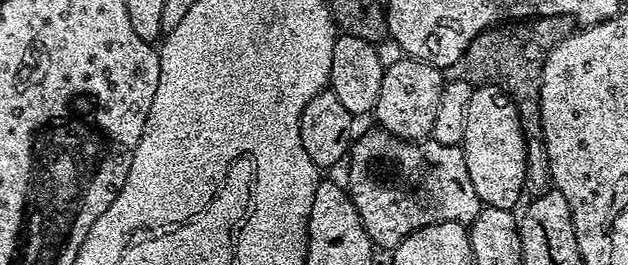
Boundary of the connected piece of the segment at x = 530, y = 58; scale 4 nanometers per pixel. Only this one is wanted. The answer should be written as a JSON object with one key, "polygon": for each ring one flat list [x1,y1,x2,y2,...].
{"polygon":[[516,21,511,25,500,25,495,29,489,29,484,34,474,37,474,41,470,41,470,45,462,53,462,57,458,57,454,65,446,68,448,79,466,81,472,84,473,88,497,87,512,98,520,114,520,127,524,131,524,138,532,142,532,145,526,149,528,168,524,174,524,189,533,197,545,195,550,189,548,150,544,147,544,138,536,137,536,135,544,135,540,90,544,62,550,50,548,27,544,23,547,22]]}

